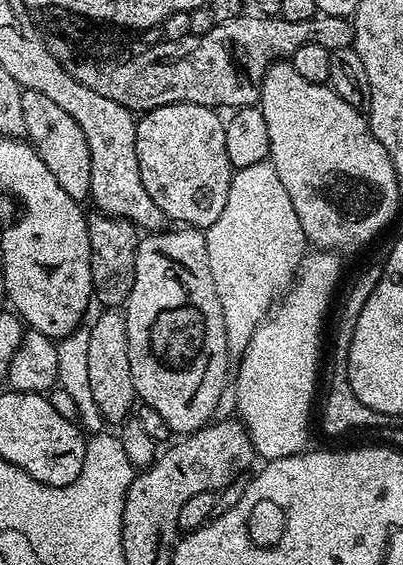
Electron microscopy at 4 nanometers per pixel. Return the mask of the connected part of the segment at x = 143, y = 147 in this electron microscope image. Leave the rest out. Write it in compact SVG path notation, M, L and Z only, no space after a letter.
M164 104L137 121L139 174L147 194L170 221L204 230L219 218L235 169L227 158L225 120L198 104Z

